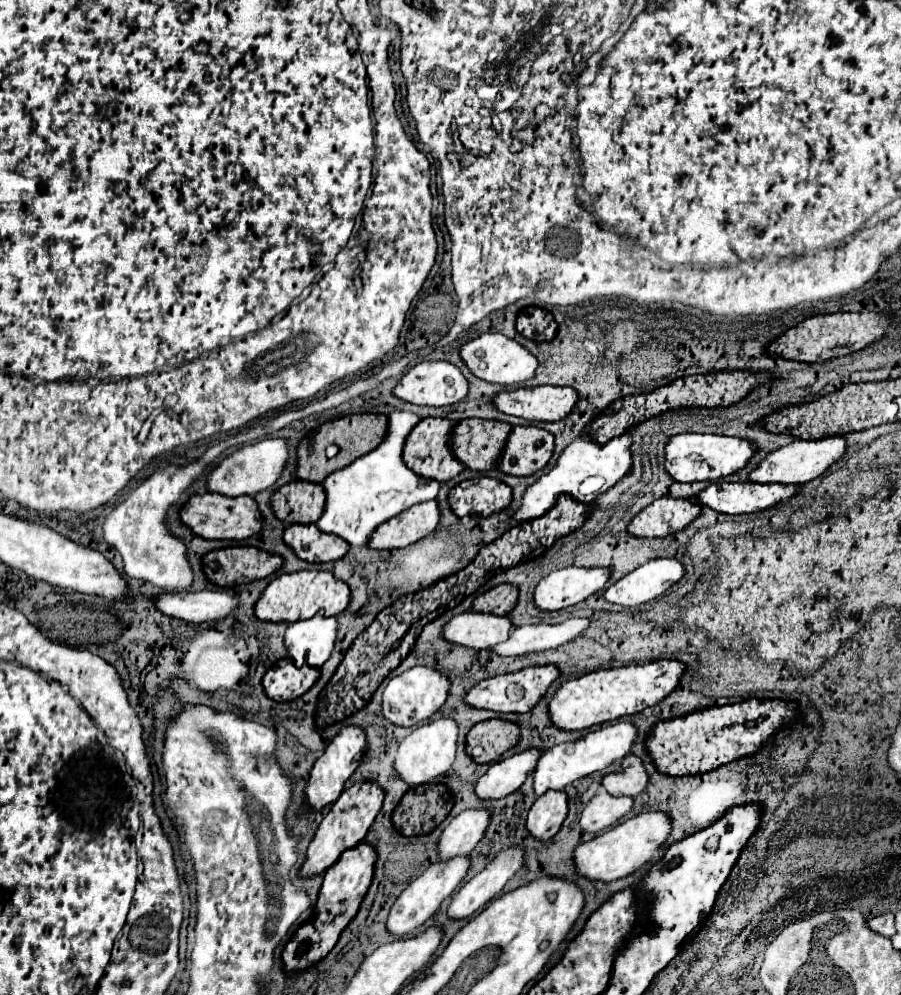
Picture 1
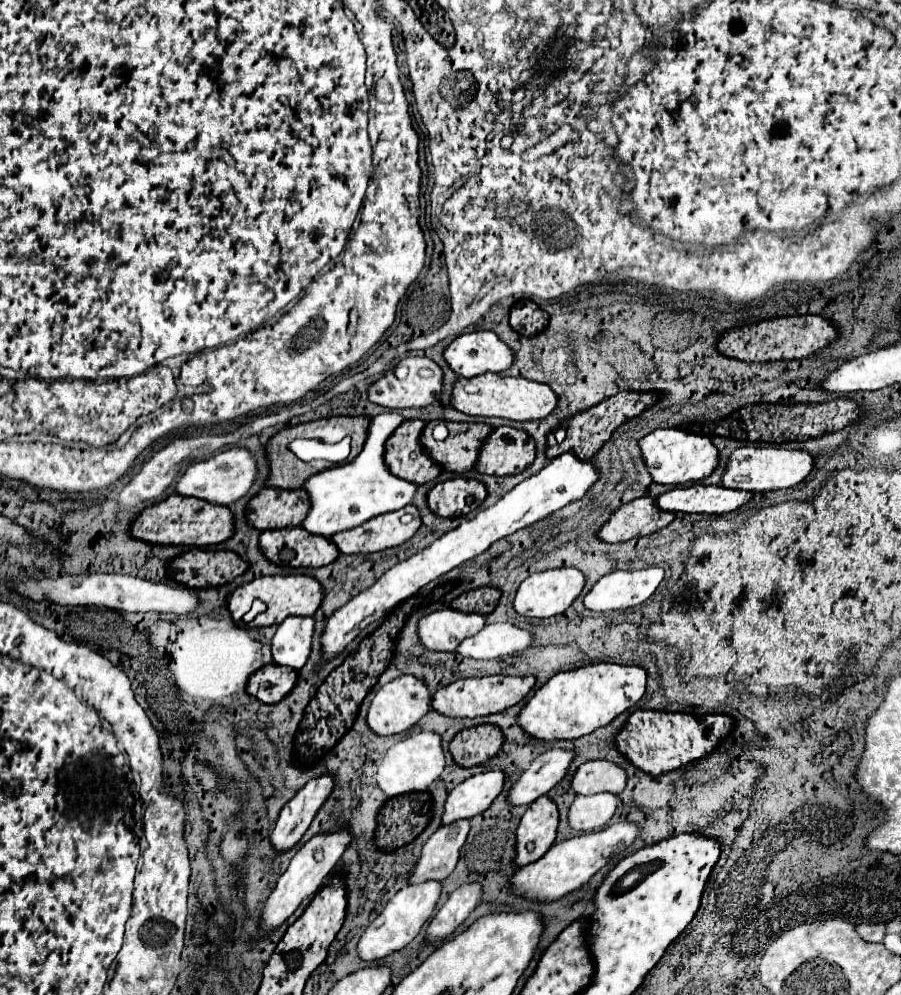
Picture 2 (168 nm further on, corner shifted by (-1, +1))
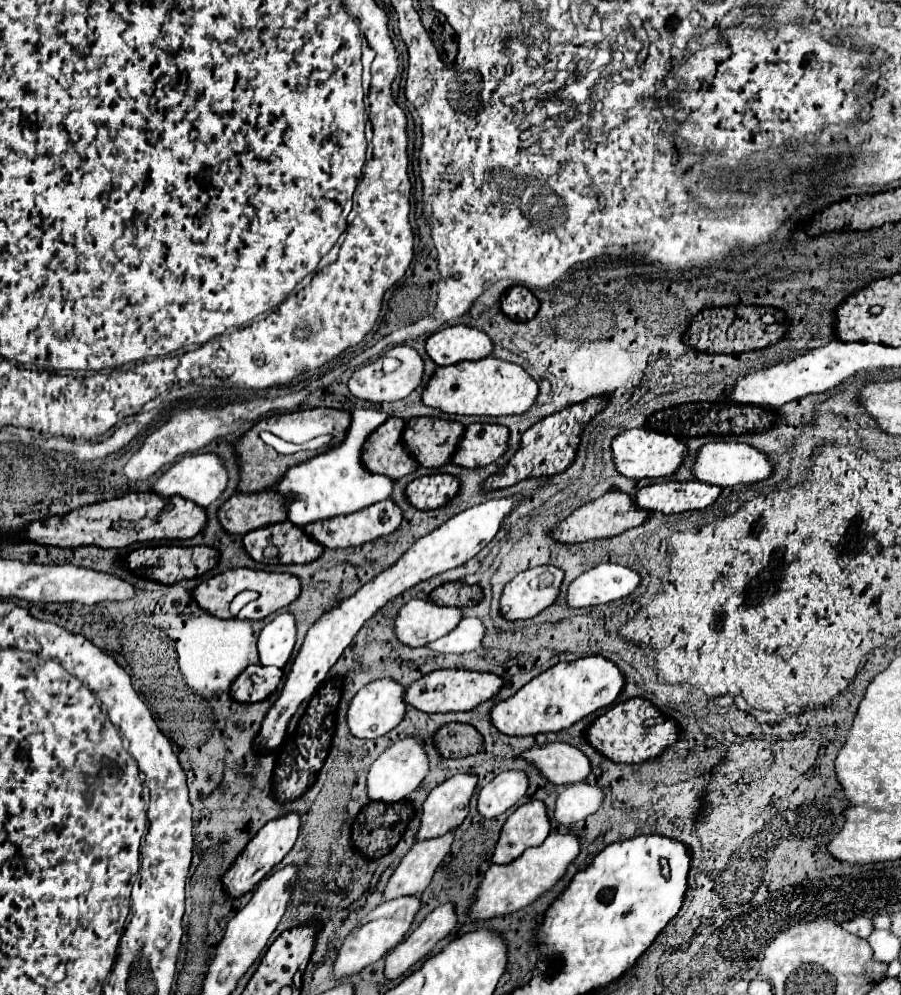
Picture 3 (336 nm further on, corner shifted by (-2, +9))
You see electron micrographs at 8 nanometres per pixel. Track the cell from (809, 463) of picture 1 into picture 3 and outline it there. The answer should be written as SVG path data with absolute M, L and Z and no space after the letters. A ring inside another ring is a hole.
M724 441L702 445L692 467L692 475L696 481L718 485L718 487L730 487L738 483L756 483L766 479L770 473L772 473L772 465L764 453L760 453L758 449L752 449L746 443L724 443Z

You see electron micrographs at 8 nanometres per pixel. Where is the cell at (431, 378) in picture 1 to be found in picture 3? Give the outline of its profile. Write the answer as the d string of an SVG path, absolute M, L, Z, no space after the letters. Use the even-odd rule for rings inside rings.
M396 345L396 347L388 349L386 355L388 355L388 357L398 357L398 359L402 361L402 365L400 365L396 371L392 371L392 373L384 373L384 371L382 371L382 359L376 359L374 363L364 365L362 369L354 371L352 377L350 377L350 381L348 381L348 389L350 389L350 393L352 393L354 397L364 399L364 401L372 401L372 403L398 401L398 399L408 397L408 395L420 385L424 363L422 363L420 355L418 355L412 347L408 347L408 345Z

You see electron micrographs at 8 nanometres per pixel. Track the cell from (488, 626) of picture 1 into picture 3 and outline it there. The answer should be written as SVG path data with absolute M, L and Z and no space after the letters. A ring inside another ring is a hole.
M414 599L402 605L392 625L394 635L402 645L424 647L426 643L450 633L460 619L462 611L456 607L438 607L428 599Z

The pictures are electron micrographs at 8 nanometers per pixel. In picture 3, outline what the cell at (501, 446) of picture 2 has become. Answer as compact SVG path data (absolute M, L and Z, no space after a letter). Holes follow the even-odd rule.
M494 423L468 425L462 441L452 457L454 465L460 467L484 467L496 461L508 447L508 429Z

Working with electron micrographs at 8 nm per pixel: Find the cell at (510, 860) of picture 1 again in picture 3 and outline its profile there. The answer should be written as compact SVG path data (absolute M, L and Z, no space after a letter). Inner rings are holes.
M446 903L434 909L416 931L412 931L402 943L398 943L388 955L384 965L386 979L398 979L404 975L412 965L424 959L434 945L444 939L456 927L456 913L454 905Z

